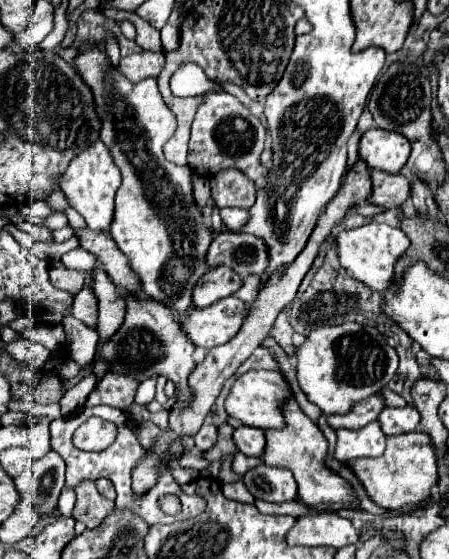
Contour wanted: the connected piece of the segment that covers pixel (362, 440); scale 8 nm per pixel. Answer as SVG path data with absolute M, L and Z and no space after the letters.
M365 424L359 430L337 430L337 446L333 458L347 462L361 456L381 456L385 450L385 434L379 424Z

